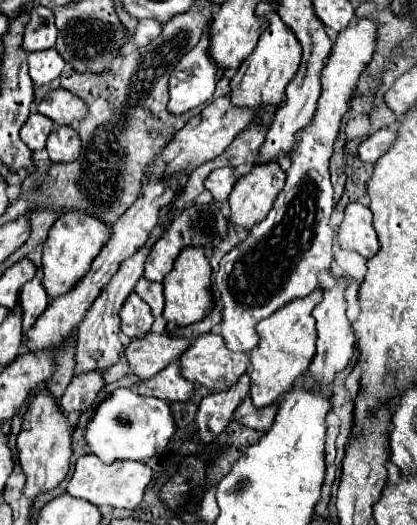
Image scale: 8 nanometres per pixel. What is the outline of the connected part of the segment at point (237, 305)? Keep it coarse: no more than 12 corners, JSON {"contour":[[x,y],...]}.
{"contour":[[376,23],[338,33],[310,127],[266,219],[222,257],[220,337],[318,287],[330,269],[328,159]]}

